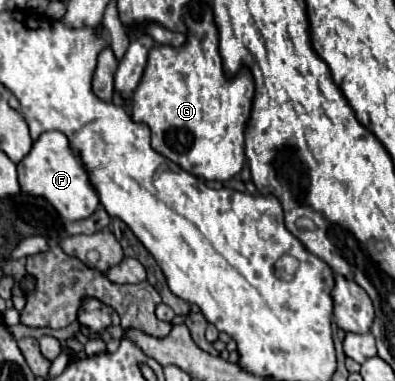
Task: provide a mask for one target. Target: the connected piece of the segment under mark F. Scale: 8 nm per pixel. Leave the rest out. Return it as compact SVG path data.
M45 132L39 136L39 140L33 142L33 148L25 160L17 164L19 172L19 184L21 190L33 196L47 198L55 210L61 214L63 220L75 222L91 216L95 208L99 206L97 192L89 184L87 172L79 160L79 156L69 148L67 138L61 132Z

